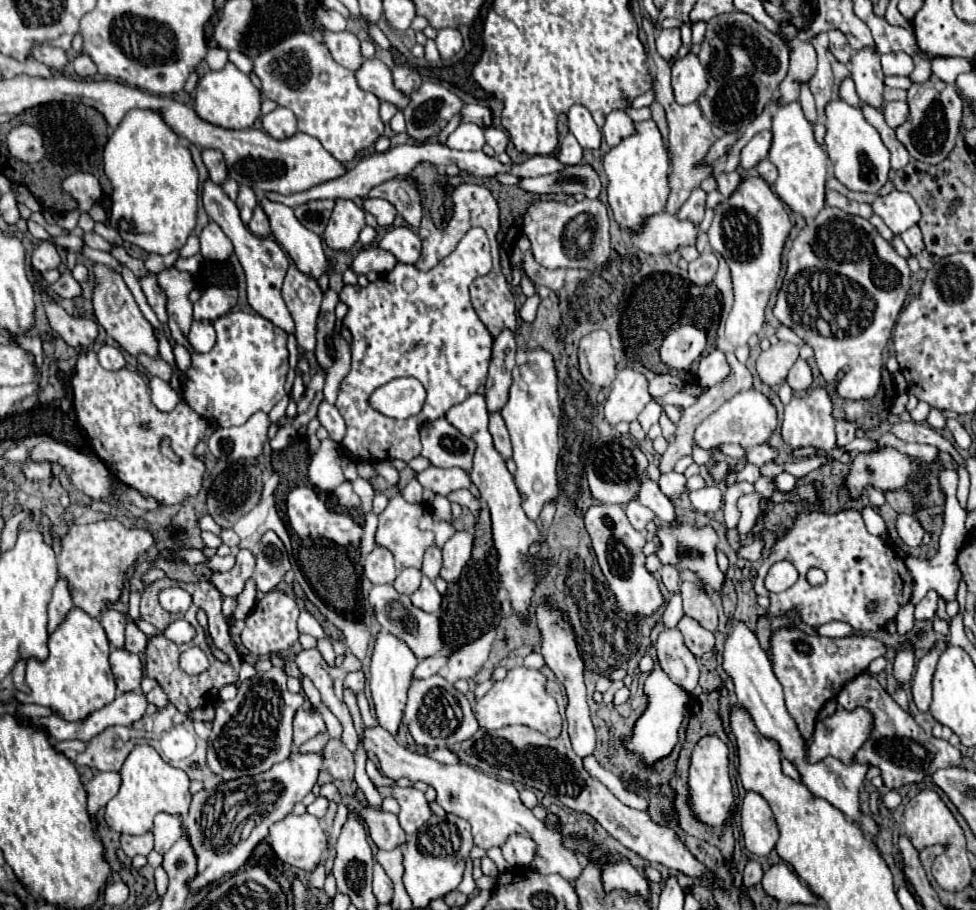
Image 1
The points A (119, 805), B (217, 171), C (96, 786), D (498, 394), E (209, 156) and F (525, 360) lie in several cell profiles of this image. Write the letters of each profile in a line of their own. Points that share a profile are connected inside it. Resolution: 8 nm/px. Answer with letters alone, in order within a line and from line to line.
A
B E
C
D
F

